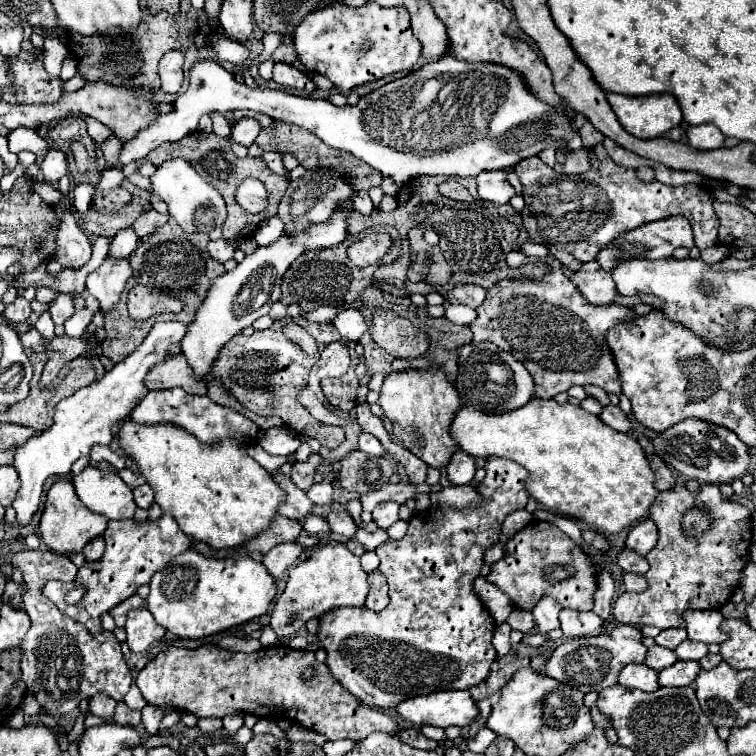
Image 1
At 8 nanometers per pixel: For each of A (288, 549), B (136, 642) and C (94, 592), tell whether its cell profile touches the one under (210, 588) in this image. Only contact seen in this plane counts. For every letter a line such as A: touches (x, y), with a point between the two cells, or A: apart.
A: touches (267, 571)
B: touches (155, 621)
C: touches (169, 563)

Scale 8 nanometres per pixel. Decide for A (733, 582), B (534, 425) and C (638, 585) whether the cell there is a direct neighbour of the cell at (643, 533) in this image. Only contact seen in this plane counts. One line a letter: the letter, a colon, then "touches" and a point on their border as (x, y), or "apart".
A: touches (657, 534)
B: touches (637, 521)
C: apart

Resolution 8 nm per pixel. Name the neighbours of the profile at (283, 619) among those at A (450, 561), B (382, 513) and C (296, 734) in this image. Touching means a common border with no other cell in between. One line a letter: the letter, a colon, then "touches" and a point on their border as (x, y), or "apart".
A: touches (339, 607)
B: apart
C: apart

